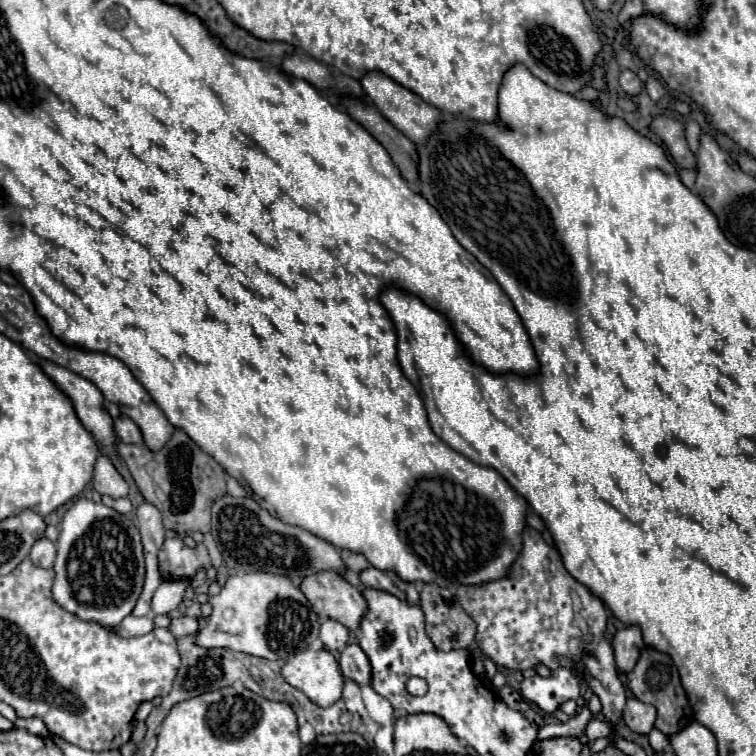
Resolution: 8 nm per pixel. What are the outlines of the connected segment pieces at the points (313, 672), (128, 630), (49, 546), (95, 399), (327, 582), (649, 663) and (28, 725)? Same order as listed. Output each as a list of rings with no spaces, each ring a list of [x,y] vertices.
[[[326,649],[300,651],[292,655],[282,667],[284,679],[300,691],[304,691],[320,707],[328,707],[342,697],[344,675],[334,655]]]
[[[128,615],[116,629],[114,633],[120,637],[140,637],[146,635],[148,631],[154,629],[154,621],[152,615],[148,617],[136,617],[136,615]]]
[[[46,537],[38,539],[30,551],[30,561],[38,567],[52,567],[56,559],[56,545]]]
[[[40,359],[38,361],[44,373],[54,381],[54,385],[72,401],[80,423],[100,441],[112,445],[114,431],[112,431],[112,417],[104,407],[104,395],[100,389],[90,383],[88,379],[64,369],[52,361]]]
[[[324,569],[316,575],[304,577],[300,591],[320,619],[334,619],[352,631],[358,629],[366,611],[366,601],[362,593],[336,571]]]
[[[646,647],[636,663],[636,667],[628,673],[628,687],[630,691],[642,701],[642,703],[650,703],[658,709],[658,719],[656,719],[656,729],[662,731],[664,735],[674,735],[678,731],[682,731],[684,727],[688,727],[694,721],[692,715],[692,707],[686,699],[686,693],[680,685],[680,677],[676,671],[676,665],[672,663],[672,659],[652,647]]]
[[[32,717],[32,719],[16,719],[14,725],[20,727],[20,729],[24,727],[26,731],[30,731],[30,733],[34,733],[34,735],[40,735],[40,737],[50,735],[48,729],[46,729],[46,725],[44,725],[40,719],[36,719],[36,717]]]

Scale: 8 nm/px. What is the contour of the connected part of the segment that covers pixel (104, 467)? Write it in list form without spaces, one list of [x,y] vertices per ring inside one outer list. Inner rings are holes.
[[[100,455],[98,461],[96,461],[92,483],[94,483],[94,489],[100,495],[110,495],[114,499],[126,497],[128,491],[130,491],[130,487],[124,481],[124,477],[116,471],[116,467],[112,465],[112,461],[108,457],[104,457],[104,455]]]

